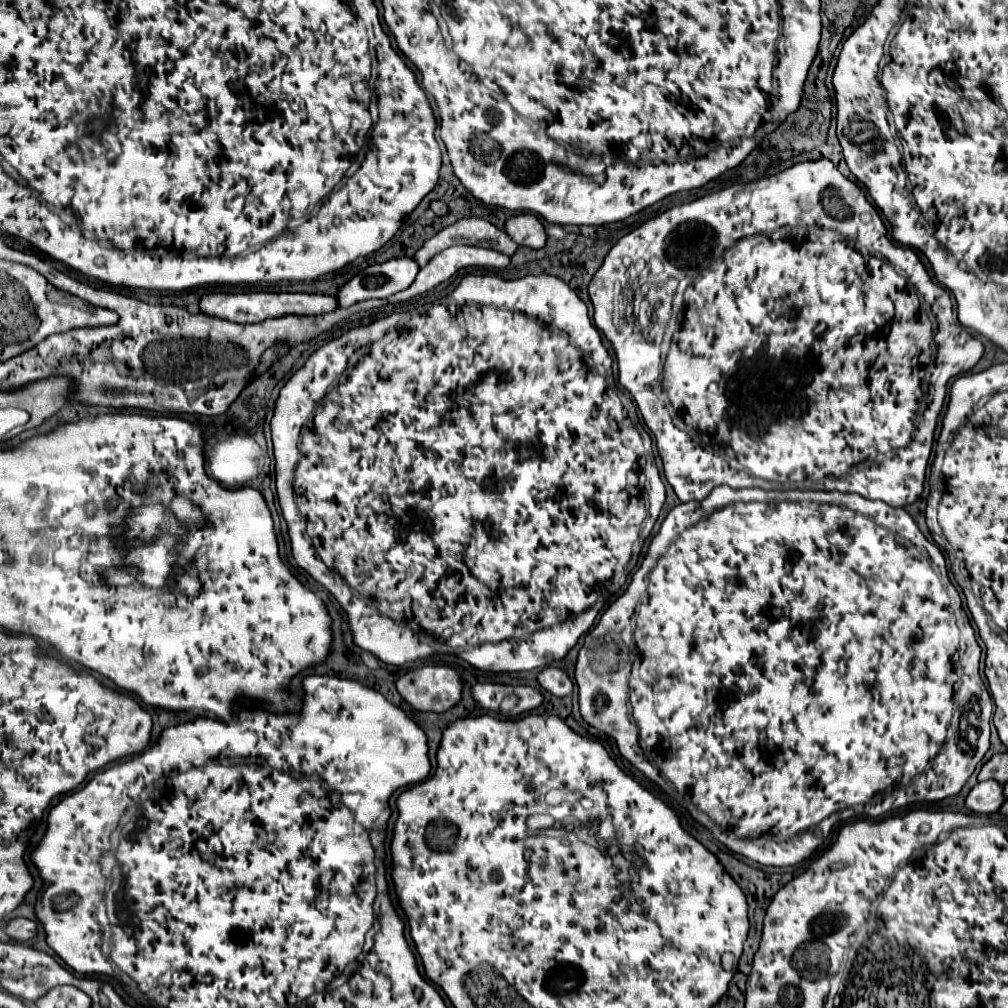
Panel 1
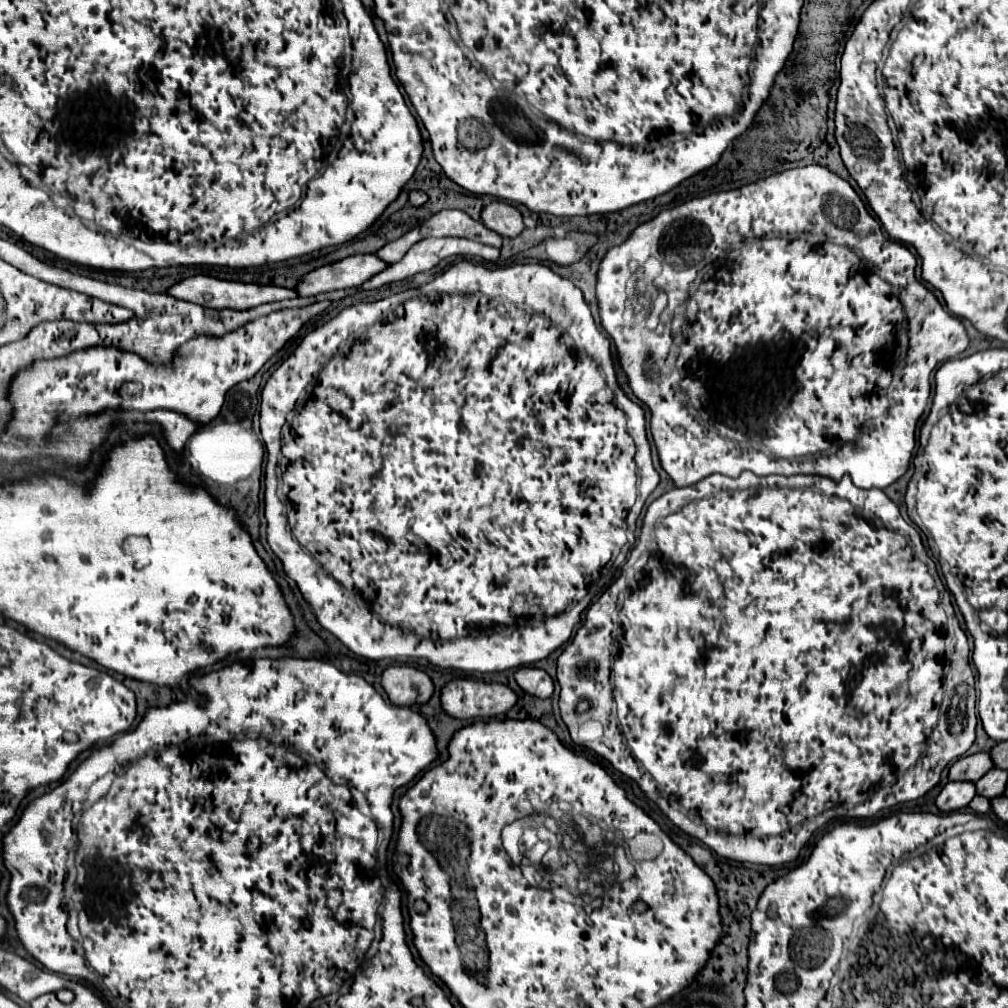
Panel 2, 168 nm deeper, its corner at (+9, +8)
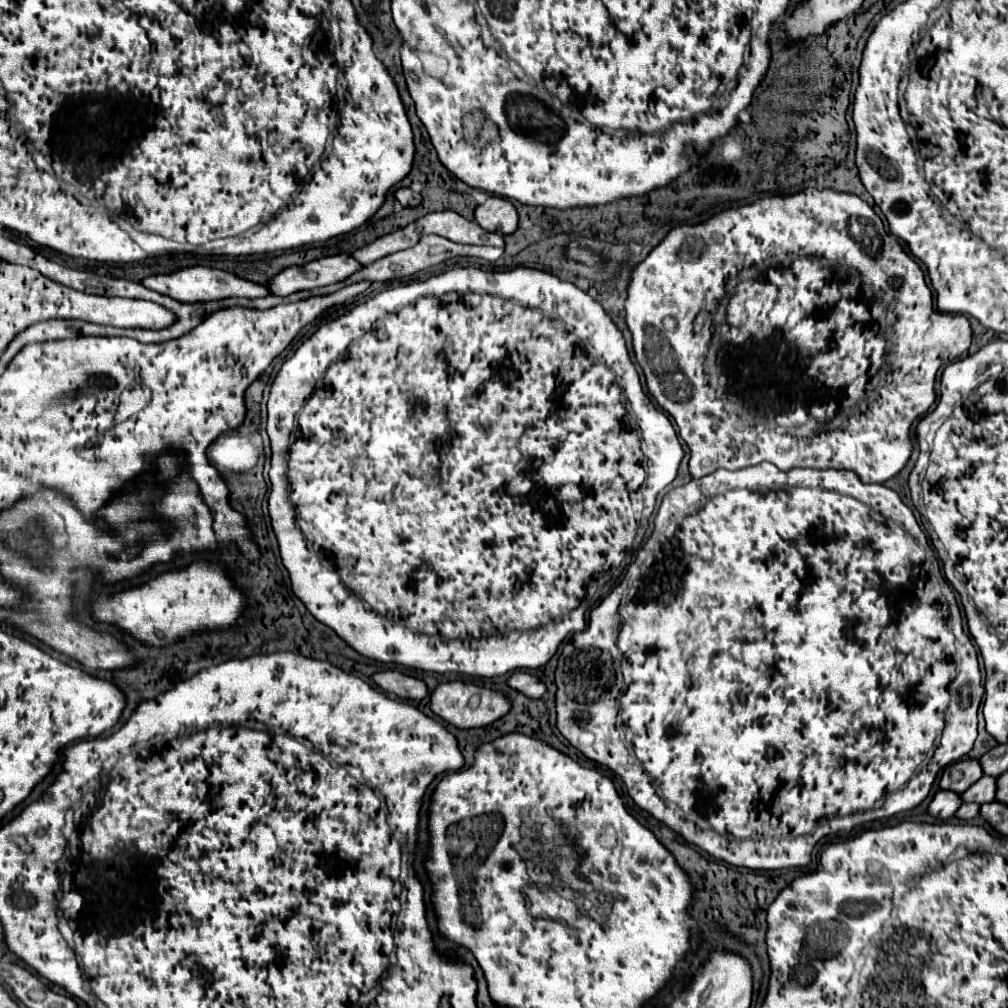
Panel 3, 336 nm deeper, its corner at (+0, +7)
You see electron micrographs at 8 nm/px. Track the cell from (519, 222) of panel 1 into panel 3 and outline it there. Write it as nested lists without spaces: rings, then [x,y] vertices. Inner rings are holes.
[[[489,196],[485,204],[475,208],[475,220],[479,226],[485,226],[485,230],[491,230],[495,234],[513,234],[519,228],[519,214],[515,206],[501,196]]]

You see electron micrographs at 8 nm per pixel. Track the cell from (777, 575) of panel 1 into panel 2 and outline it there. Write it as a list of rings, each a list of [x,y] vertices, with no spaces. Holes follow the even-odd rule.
[[[744,471],[740,477],[732,479],[714,473],[690,487],[672,489],[658,497],[646,511],[638,541],[638,555],[636,561],[632,561],[632,569],[630,559],[622,569],[620,601],[618,583],[612,583],[604,595],[586,609],[584,623],[558,657],[556,679],[560,685],[560,717],[574,745],[598,753],[610,761],[618,773],[636,781],[644,795],[652,799],[678,829],[700,839],[716,855],[756,865],[794,861],[810,835],[830,819],[838,815],[848,819],[872,817],[886,807],[922,797],[940,781],[950,761],[962,757],[974,743],[978,719],[974,675],[968,661],[968,637],[960,629],[952,596],[945,589],[936,563],[928,557],[918,531],[902,519],[898,505],[888,499],[882,489],[858,489],[852,485],[850,477],[842,477],[840,481],[822,475],[758,477]],[[584,723],[594,725],[594,729],[584,727]],[[598,725],[602,731],[596,731]],[[668,795],[678,813],[666,813]],[[822,813],[826,813],[822,817],[824,821],[818,821],[816,827],[816,817]]]

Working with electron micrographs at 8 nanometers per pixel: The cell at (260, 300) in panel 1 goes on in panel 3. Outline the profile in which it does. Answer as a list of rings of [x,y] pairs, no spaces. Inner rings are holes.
[[[191,266],[185,270],[179,270],[169,276],[149,276],[143,280],[143,286],[149,290],[155,290],[159,294],[171,296],[179,302],[213,302],[213,300],[225,300],[225,298],[267,298],[271,296],[271,290],[263,284],[255,284],[249,280],[243,280],[231,272],[223,272],[217,268],[207,268],[207,266]]]

